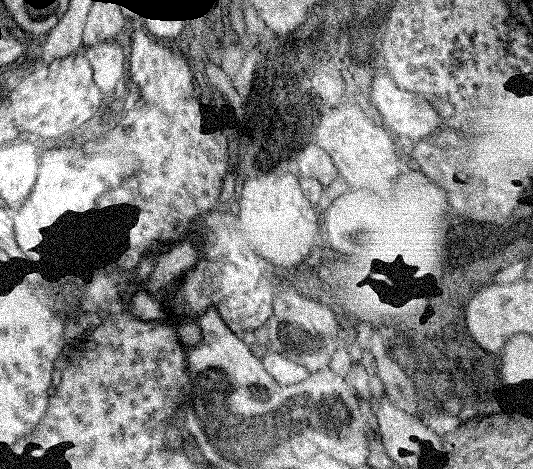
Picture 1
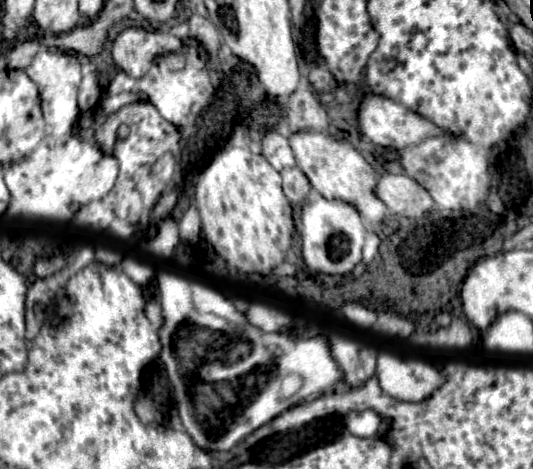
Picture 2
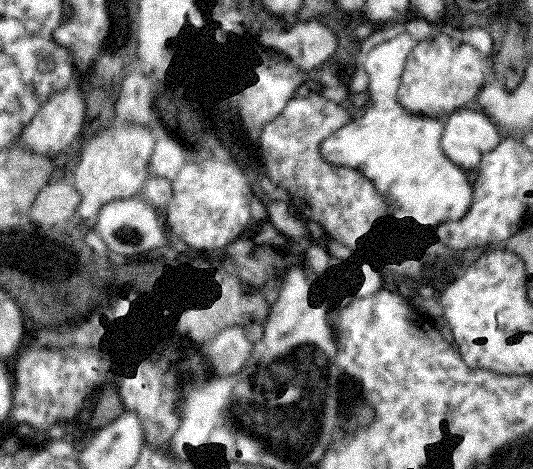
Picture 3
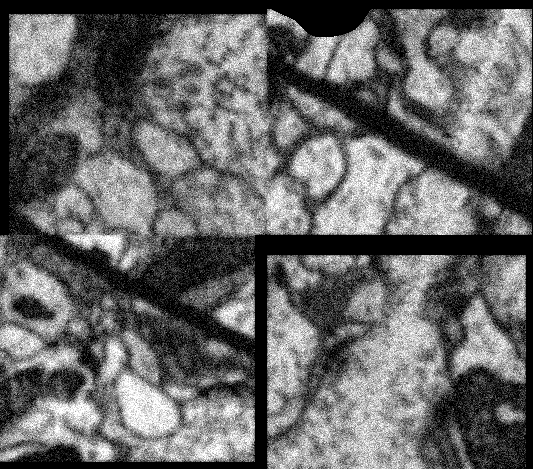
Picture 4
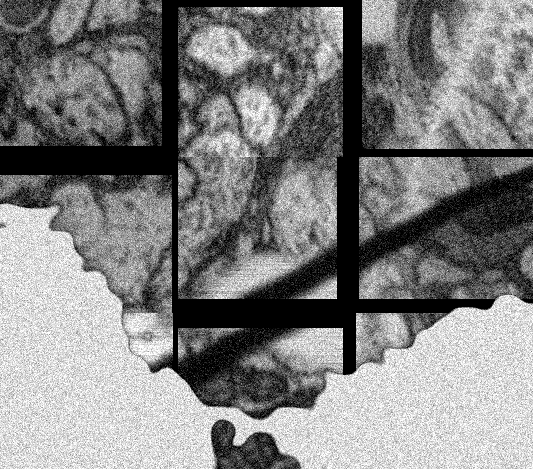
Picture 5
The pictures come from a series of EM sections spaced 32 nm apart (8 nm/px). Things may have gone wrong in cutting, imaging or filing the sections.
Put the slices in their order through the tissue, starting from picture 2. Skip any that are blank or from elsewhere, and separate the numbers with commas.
2, 3, 5, 4, 1

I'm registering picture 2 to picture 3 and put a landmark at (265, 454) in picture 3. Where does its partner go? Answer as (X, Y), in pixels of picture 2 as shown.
(246, 420)

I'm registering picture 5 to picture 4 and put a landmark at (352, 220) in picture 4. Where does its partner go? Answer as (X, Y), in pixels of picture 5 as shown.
(114, 273)

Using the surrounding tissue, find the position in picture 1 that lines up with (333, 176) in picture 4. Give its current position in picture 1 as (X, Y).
(23, 181)

